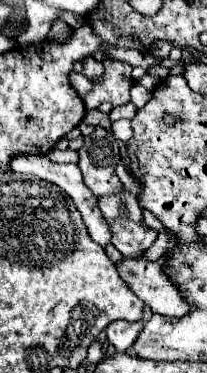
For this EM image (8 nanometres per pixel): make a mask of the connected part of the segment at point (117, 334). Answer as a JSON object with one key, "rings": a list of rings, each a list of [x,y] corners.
{"rings":[[[113,321],[113,323],[105,329],[105,333],[107,333],[107,341],[109,341],[117,351],[127,351],[127,349],[135,343],[135,339],[137,339],[137,335],[139,335],[141,329],[143,329],[143,321],[139,321],[139,323]]]}

